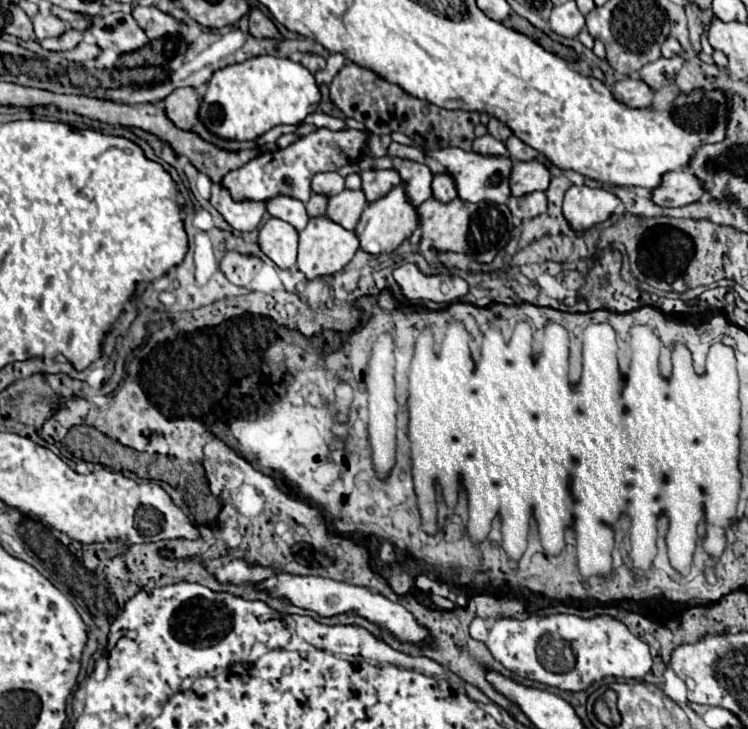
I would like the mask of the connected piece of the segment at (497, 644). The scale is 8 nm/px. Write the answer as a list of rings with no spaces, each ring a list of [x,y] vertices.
[[[550,615],[528,617],[526,621],[498,619],[492,623],[476,617],[470,625],[470,635],[482,641],[490,649],[492,657],[506,669],[562,691],[586,691],[592,683],[598,683],[604,677],[642,679],[652,667],[650,647],[632,635],[624,623],[606,615],[594,619]]]

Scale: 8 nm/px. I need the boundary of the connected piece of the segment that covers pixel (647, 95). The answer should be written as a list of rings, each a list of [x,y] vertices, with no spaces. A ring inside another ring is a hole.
[[[626,77],[614,85],[614,97],[630,107],[646,107],[652,103],[654,91],[640,77]]]

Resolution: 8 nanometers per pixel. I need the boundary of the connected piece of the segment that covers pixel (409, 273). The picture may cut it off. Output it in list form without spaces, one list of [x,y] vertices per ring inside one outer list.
[[[402,263],[394,269],[394,279],[402,287],[406,299],[448,301],[450,297],[440,291],[442,275],[424,275],[416,263]]]

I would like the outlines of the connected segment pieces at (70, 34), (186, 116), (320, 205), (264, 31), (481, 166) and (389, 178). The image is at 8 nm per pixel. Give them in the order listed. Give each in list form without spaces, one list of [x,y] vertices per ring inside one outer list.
[[[68,29],[68,31],[64,31],[60,37],[44,39],[40,45],[42,45],[44,49],[50,49],[50,51],[66,51],[66,49],[76,47],[76,45],[82,41],[82,37],[84,37],[84,33],[82,33],[82,31]]]
[[[194,87],[176,89],[174,93],[170,93],[164,99],[164,103],[166,103],[166,115],[168,115],[168,119],[172,119],[176,123],[176,127],[190,129],[190,131],[202,135],[204,139],[208,139],[212,143],[218,143],[220,147],[226,147],[226,149],[232,149],[232,151],[234,149],[256,148],[255,140],[247,142],[228,141],[228,139],[221,139],[212,135],[212,133],[208,133],[208,129],[204,129],[204,123],[198,117],[200,101],[202,101],[202,95]]]
[[[312,193],[310,201],[306,203],[306,211],[310,217],[316,217],[316,215],[322,215],[328,207],[328,197],[322,195],[322,193]]]
[[[252,9],[250,11],[250,35],[254,35],[254,37],[276,37],[276,39],[280,39],[282,35],[278,33],[278,29],[276,29],[276,25],[260,11],[260,9]]]
[[[392,143],[388,149],[390,155],[398,155],[404,159],[412,159],[418,163],[424,163],[432,169],[432,173],[452,173],[458,189],[458,197],[462,201],[478,203],[478,201],[490,201],[490,203],[506,203],[510,193],[510,173],[512,173],[512,159],[500,157],[500,155],[480,155],[474,151],[462,151],[462,149],[440,149],[440,151],[426,151],[422,153],[418,147],[404,147],[398,143]]]
[[[366,169],[366,171],[362,171],[362,189],[366,193],[368,203],[384,197],[400,181],[402,179],[396,173],[396,169]]]

